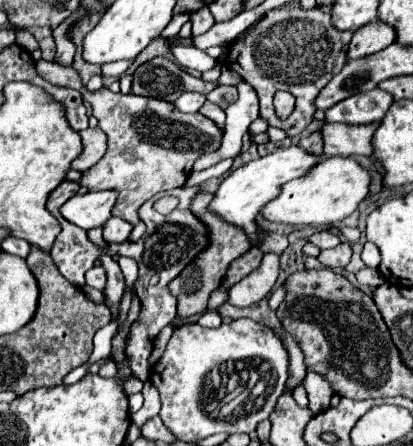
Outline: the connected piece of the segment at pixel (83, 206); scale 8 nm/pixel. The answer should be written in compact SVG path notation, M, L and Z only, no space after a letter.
M116 191L74 195L60 207L60 213L72 225L78 225L80 229L88 231L94 227L102 227L110 219L114 203L116 203Z

